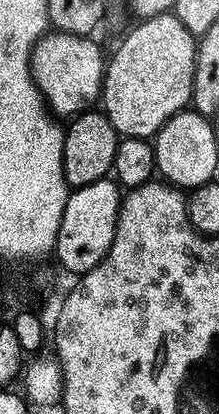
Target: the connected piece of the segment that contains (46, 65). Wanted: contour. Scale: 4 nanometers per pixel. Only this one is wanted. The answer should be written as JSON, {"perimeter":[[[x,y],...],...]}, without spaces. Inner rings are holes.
{"perimeter":[[[48,32],[35,45],[35,53],[31,55],[33,77],[52,115],[67,120],[92,109],[100,101],[105,54],[103,58],[103,50],[95,40],[82,34]]]}

